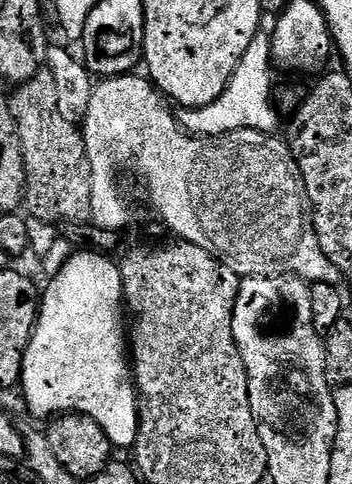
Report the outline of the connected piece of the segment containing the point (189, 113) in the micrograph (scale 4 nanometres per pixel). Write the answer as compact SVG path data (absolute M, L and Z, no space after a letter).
M258 32L248 43L248 51L244 51L244 59L236 67L224 95L216 99L208 107L199 109L182 109L180 124L187 133L199 137L219 137L241 129L255 129L261 133L274 133L277 130L280 114L272 100L272 84L270 85L270 33Z

